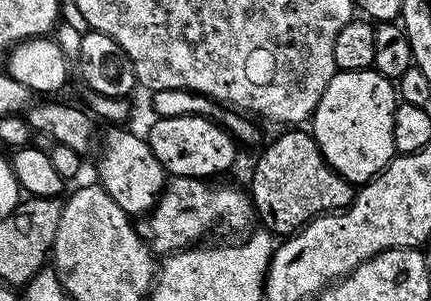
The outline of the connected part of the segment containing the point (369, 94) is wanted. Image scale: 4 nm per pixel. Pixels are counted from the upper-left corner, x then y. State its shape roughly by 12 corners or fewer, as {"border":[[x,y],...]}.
{"border":[[336,71],[309,122],[321,155],[366,183],[396,156],[397,89]]}

